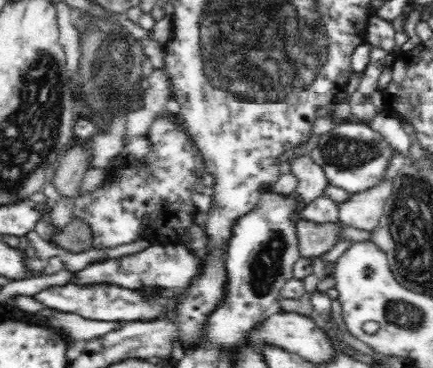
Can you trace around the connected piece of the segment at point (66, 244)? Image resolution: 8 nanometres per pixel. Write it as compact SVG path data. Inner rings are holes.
M75 216L51 240L55 242L56 246L73 253L85 252L94 248L91 225L85 219Z

